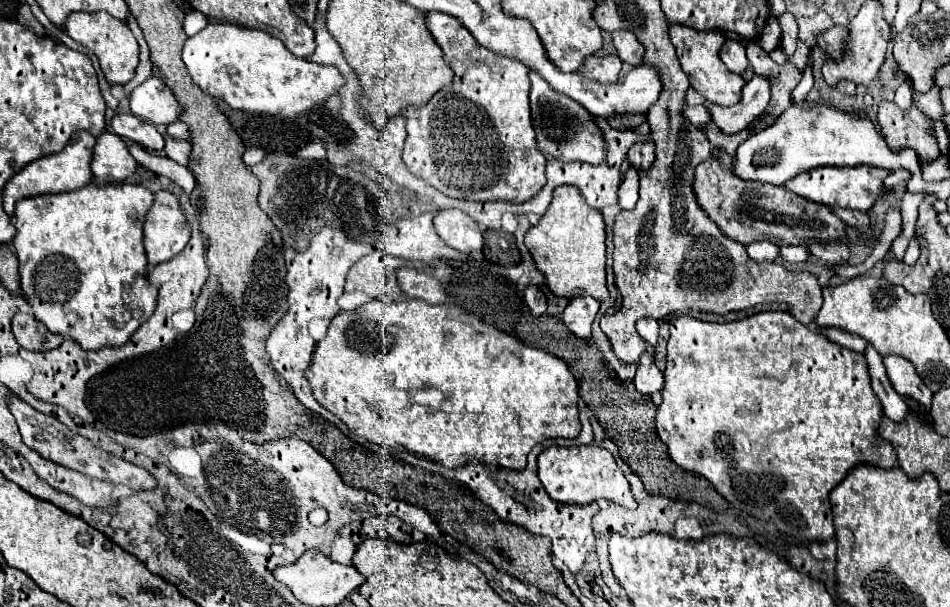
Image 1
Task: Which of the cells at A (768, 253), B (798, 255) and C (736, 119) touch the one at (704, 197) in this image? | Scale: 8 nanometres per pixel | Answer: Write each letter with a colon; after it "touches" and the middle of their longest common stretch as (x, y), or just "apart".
A: touches (763, 240)
B: touches (791, 245)
C: apart

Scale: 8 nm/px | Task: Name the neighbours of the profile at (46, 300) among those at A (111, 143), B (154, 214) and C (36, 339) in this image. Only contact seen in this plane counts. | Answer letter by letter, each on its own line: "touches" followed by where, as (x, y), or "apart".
A: touches (109, 182)
B: touches (142, 229)
C: touches (47, 327)

